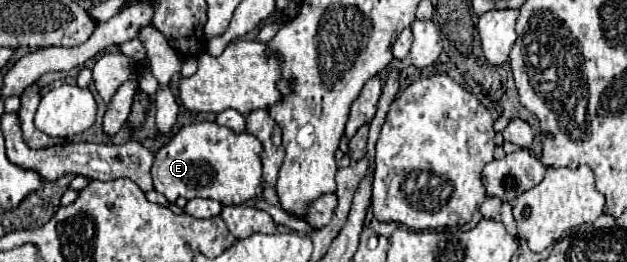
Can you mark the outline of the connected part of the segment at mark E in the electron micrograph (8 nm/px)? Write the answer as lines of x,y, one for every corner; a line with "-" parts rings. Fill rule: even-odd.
216,122
182,126
178,134
154,156
154,190
164,194
168,202
176,202
176,198
182,196
186,200
210,198
222,202
224,206
244,204
262,192
260,150
262,146
252,134
236,134

